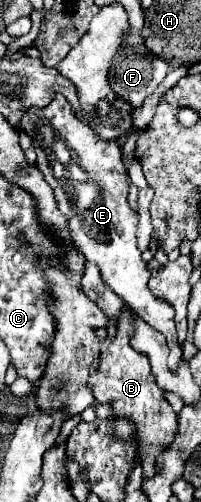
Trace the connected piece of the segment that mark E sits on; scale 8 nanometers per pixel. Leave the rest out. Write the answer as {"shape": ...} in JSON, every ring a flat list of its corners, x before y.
{"shape":[[53,98,53,102,43,110,39,110,39,108,27,110,21,118,21,128,33,138,33,146,35,146,35,152,37,152,37,168,41,168,45,180,55,190,59,210,69,220,73,242,83,252,85,260,99,266,105,284,111,286,113,292,133,312,137,312,137,316,141,316,151,328,155,328,157,332,161,332,167,338,167,344,169,344,169,350,171,350,169,352,169,370,177,372,179,364,183,360,183,354,181,354,181,348,179,348,179,342,177,342,177,330,175,330,175,322,173,322,175,312,173,312,173,306,169,302,153,296,147,288,151,270,143,262,141,250,137,248,137,212,127,202,129,178,127,178,127,172,125,172,123,162,121,162,119,144,115,140,97,140,97,134,87,124,83,124,81,120,75,118,75,114,73,114,73,110,71,110,71,106,65,98]]}

